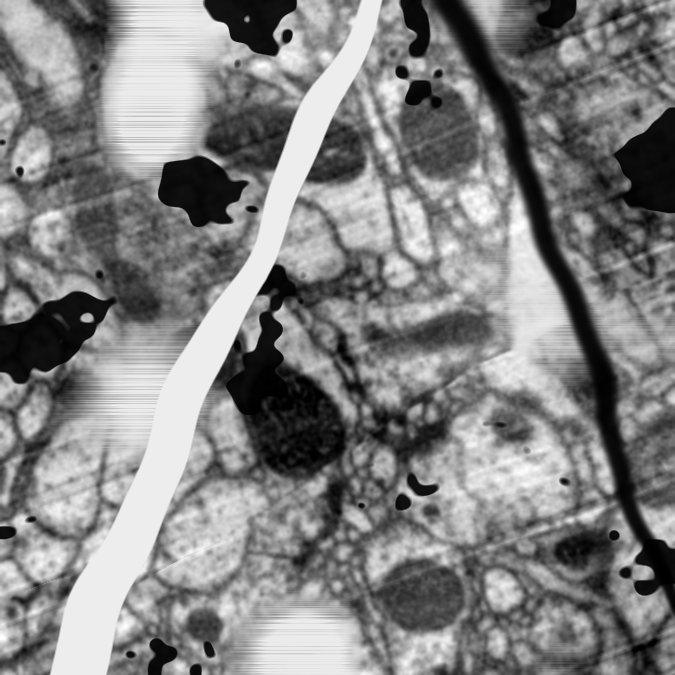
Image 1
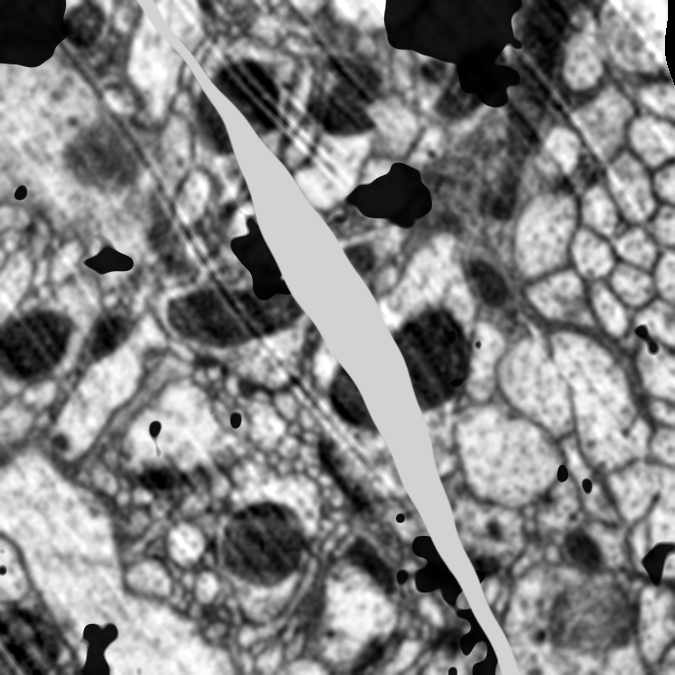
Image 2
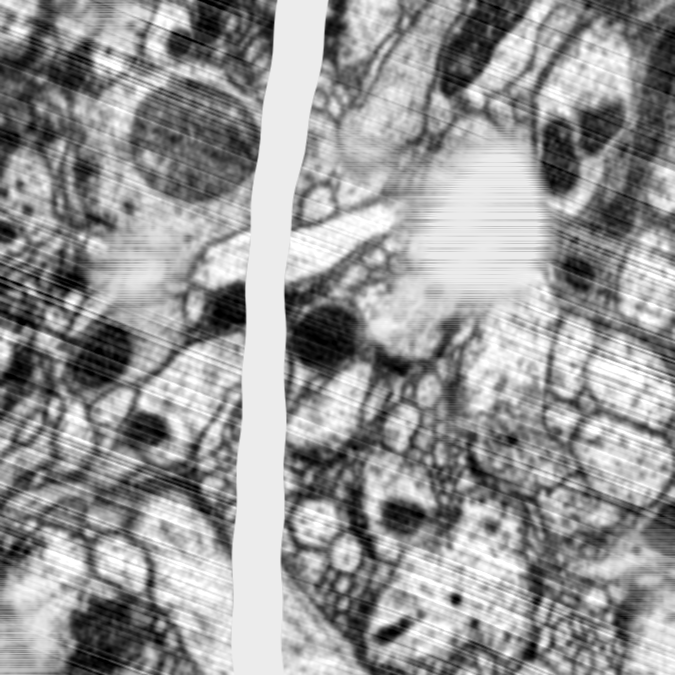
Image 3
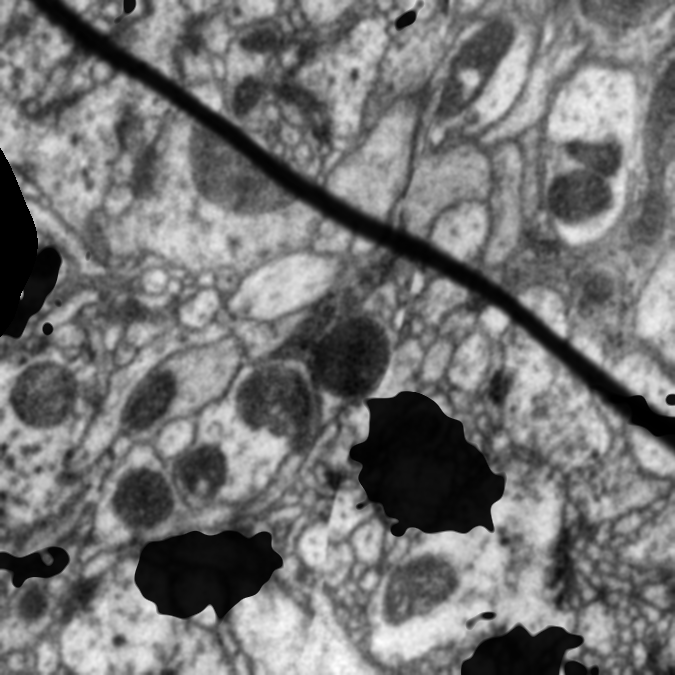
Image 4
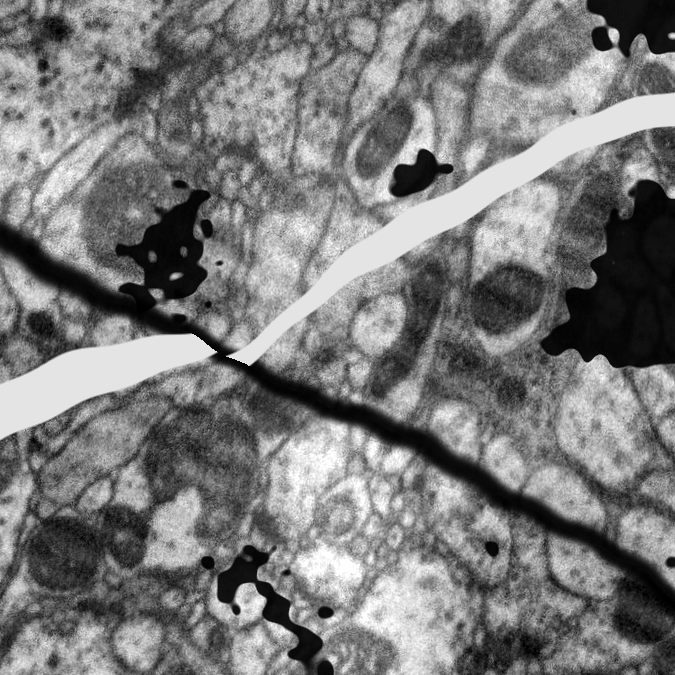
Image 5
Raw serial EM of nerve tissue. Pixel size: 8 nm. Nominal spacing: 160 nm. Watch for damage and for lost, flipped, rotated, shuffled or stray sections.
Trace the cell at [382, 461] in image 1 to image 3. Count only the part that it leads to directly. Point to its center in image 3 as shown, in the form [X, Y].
[395, 436]

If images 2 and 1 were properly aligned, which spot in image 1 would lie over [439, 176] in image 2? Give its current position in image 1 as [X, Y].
[204, 256]

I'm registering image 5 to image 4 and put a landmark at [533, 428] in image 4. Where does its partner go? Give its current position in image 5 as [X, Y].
[447, 527]

